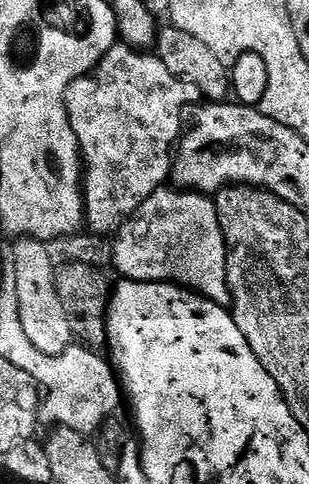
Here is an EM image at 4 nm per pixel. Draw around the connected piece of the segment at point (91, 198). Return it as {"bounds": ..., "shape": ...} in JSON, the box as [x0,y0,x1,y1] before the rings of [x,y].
{"bounds":[65,45,202,236],"shape":[[[110,45],[110,50],[100,55],[101,62],[99,58],[92,71],[74,80],[65,93],[69,123],[81,149],[84,221],[94,235],[102,236],[112,235],[156,190],[170,181],[175,147],[183,133],[183,112],[202,101],[199,88],[176,78],[156,53],[116,45]]]}

